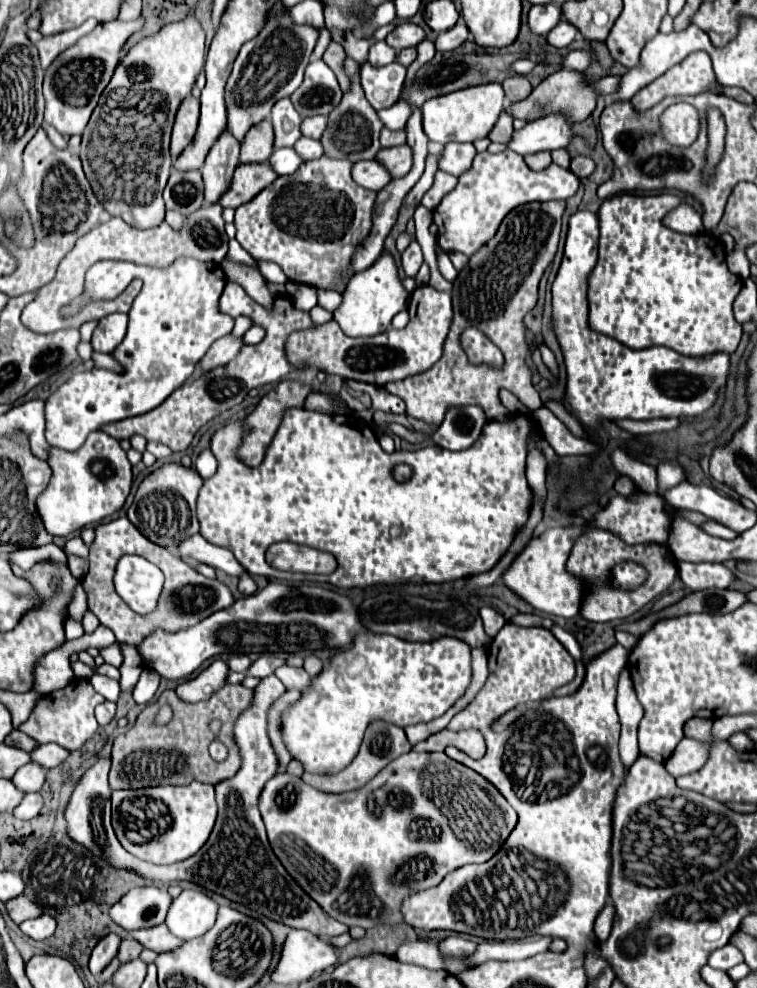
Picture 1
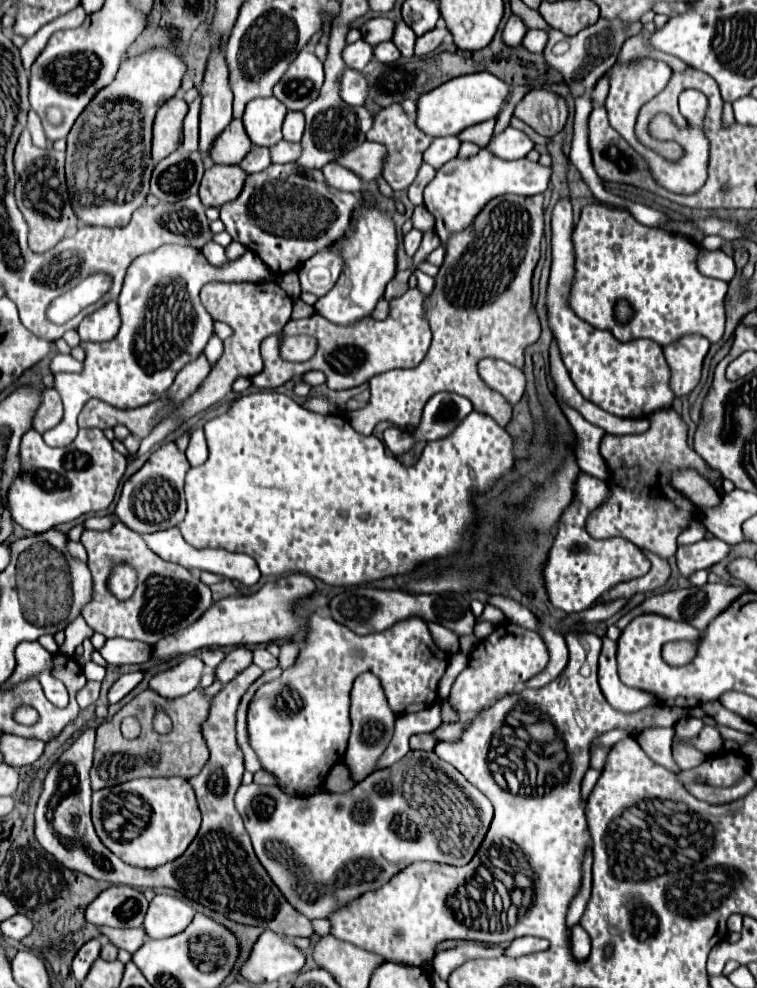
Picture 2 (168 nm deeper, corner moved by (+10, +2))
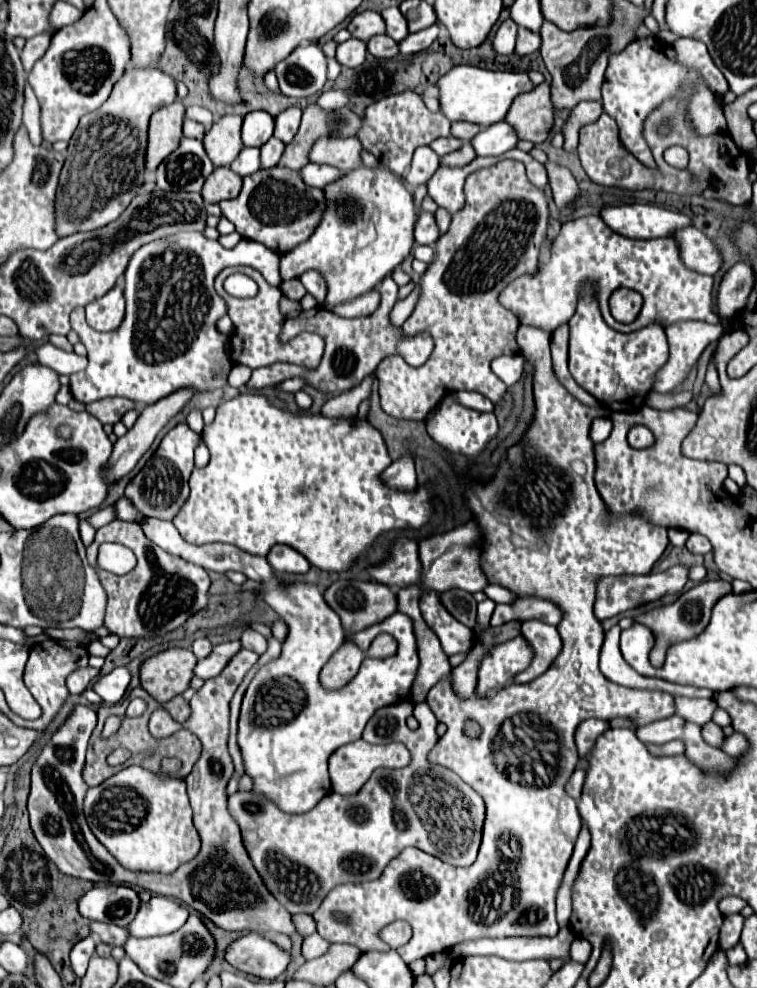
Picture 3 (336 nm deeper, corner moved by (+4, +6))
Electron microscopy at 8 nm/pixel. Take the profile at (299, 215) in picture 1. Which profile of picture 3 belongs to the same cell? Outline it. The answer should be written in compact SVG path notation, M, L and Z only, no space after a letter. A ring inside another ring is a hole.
M275 166L245 176L241 194L233 200L219 202L219 206L225 218L235 224L237 232L243 238L261 242L277 254L285 254L307 240L311 232L315 232L327 208L327 200L321 188L311 188L303 184L299 170Z

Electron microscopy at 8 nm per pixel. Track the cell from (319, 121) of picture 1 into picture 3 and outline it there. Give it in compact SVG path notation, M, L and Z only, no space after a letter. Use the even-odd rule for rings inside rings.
M287 108L279 116L275 116L275 138L289 144L295 138L295 132L299 130L301 120L301 108Z

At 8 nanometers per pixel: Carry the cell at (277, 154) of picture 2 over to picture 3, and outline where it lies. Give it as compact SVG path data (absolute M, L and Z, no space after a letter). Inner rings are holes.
M271 138L269 142L265 142L261 146L261 166L263 168L273 168L279 164L279 156L283 156L283 148L285 144L281 140Z

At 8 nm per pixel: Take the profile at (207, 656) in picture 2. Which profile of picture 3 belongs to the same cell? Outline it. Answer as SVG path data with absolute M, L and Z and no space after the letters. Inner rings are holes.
M197 638L197 640L193 642L193 654L195 654L199 660L203 660L203 658L211 652L211 648L213 648L213 644L211 644L207 638Z

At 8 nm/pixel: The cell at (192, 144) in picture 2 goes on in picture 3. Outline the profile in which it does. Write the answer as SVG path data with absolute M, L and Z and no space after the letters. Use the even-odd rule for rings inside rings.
M185 120L185 124L183 124L183 136L203 140L203 136L205 136L205 128L203 128L199 122L195 122L195 120Z

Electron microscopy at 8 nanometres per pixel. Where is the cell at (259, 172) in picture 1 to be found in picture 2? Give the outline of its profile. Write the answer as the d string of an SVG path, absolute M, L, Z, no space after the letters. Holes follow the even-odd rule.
M215 164L203 174L199 198L205 206L219 208L241 192L245 178L247 174L239 166L217 166Z

